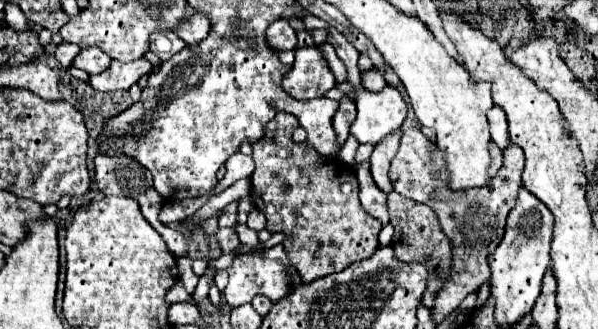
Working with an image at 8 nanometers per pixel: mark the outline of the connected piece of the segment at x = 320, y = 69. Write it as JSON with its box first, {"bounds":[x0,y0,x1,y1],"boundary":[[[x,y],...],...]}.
{"bounds":[283,45,335,101],"boundary":[[[315,45],[295,49],[295,63],[283,79],[283,89],[299,101],[309,101],[323,97],[333,87],[335,77],[329,71],[321,51]]]}

